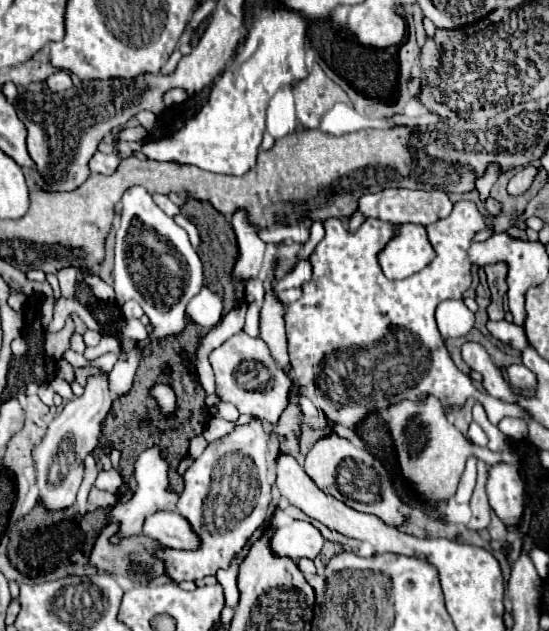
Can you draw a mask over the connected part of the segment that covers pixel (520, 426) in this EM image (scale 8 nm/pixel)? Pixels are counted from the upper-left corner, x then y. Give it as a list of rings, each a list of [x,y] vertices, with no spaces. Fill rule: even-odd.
[[[503,418],[497,426],[499,426],[499,430],[503,434],[507,434],[513,440],[527,436],[527,424],[523,420],[519,420],[519,418]]]

